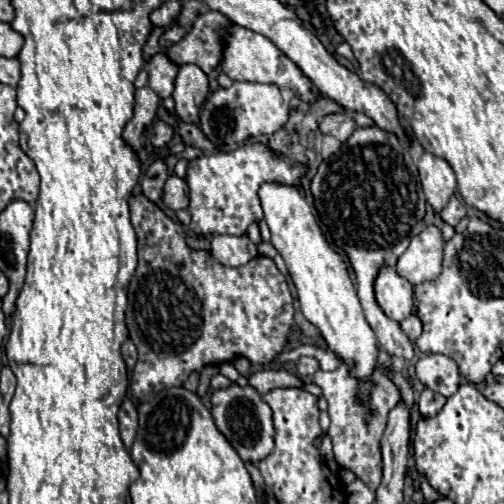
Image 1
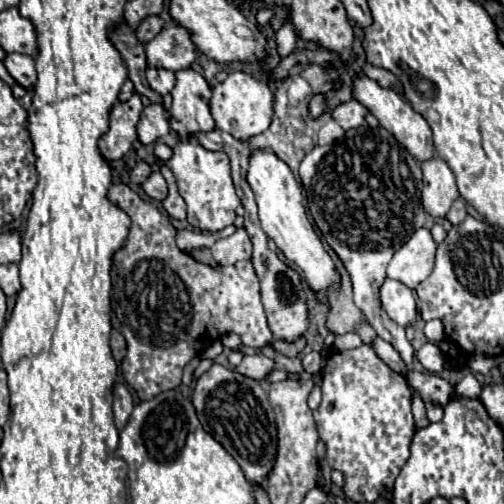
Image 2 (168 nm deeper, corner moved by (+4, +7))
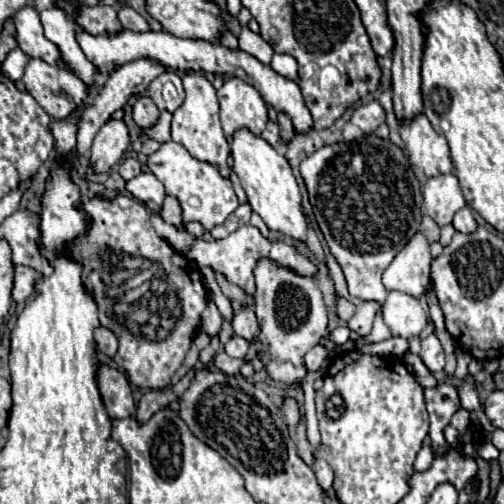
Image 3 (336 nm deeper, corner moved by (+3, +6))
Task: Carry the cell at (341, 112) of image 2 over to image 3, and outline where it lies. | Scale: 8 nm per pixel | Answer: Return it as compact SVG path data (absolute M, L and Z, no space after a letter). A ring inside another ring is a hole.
M376 100L366 104L366 106L356 108L354 116L352 116L352 124L360 126L366 134L372 134L384 122L386 122L386 112L384 112L384 108Z

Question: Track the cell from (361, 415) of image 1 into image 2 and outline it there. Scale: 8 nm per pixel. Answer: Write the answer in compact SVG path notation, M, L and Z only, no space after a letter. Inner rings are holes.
M369 345L331 353L323 373L321 389L323 401L319 409L313 411L313 415L319 437L327 445L327 463L345 475L343 491L351 501L373 503L381 493L391 489L395 477L409 459L409 443L415 433L415 421L411 415L411 389L399 373L395 377L395 371L391 371Z

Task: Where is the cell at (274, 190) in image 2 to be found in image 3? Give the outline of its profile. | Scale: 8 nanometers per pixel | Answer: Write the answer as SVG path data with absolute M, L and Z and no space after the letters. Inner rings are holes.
M246 128L234 132L234 138L230 142L230 154L234 160L232 170L240 178L250 206L256 214L260 214L266 226L274 232L284 232L290 238L306 240L306 220L300 204L300 190L288 160L278 150L274 150L264 138L252 134Z

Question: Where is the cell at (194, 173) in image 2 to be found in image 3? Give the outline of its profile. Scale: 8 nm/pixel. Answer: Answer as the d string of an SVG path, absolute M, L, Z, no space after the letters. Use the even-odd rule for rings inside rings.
M164 142L154 154L148 156L146 164L150 172L164 184L166 194L174 196L180 202L184 222L196 220L206 230L212 230L214 226L222 224L238 206L238 198L234 194L232 182L222 178L216 166L192 158L182 144Z

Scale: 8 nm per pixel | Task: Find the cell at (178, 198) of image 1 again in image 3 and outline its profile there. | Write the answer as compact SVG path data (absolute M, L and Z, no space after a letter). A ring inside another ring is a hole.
M142 172L136 178L126 182L126 192L130 196L134 196L138 202L142 202L146 208L160 212L162 210L162 202L164 202L164 186L162 182L158 182L158 178L154 178L152 172Z

